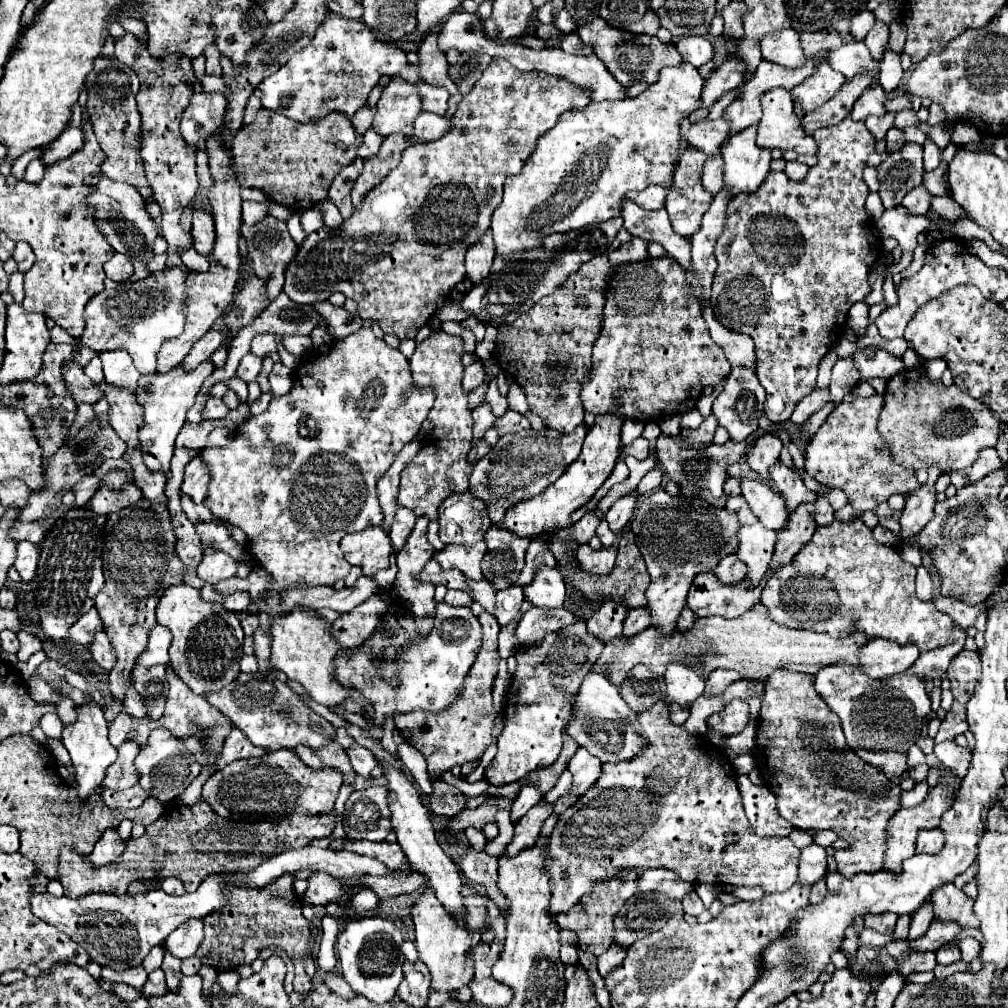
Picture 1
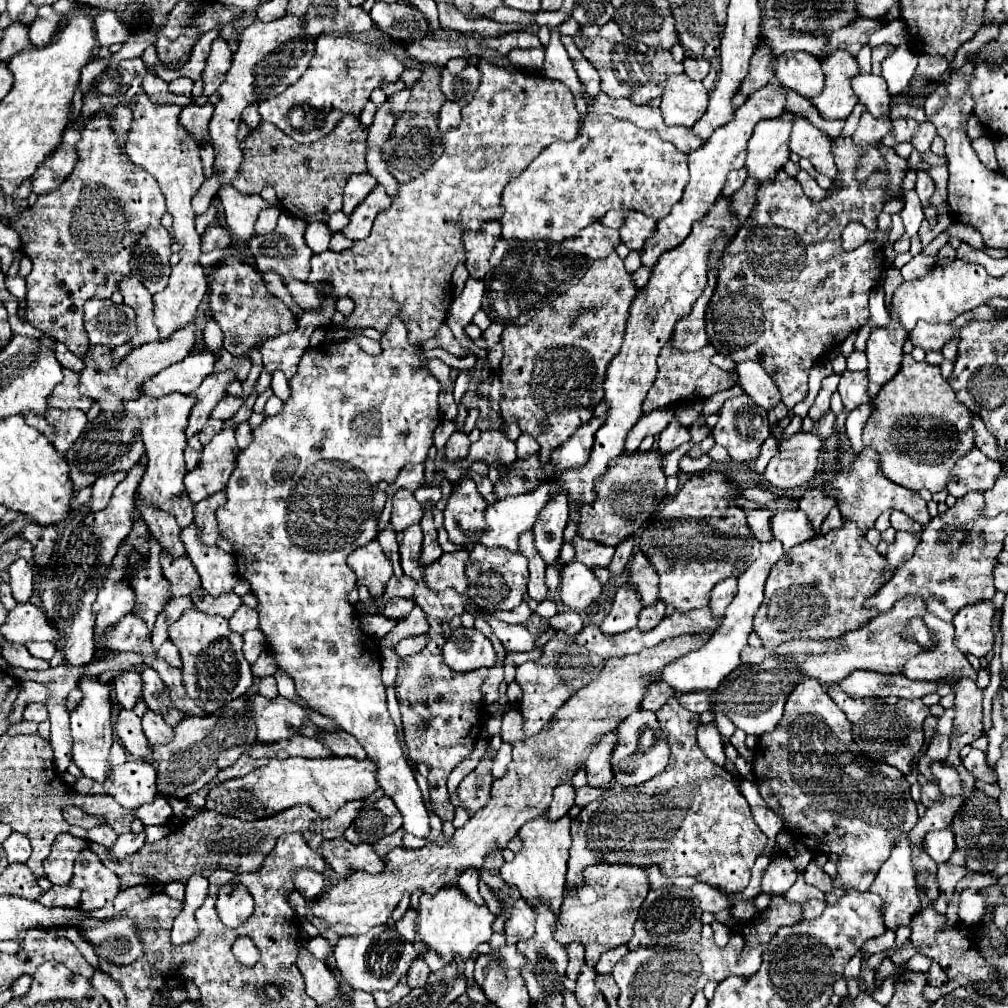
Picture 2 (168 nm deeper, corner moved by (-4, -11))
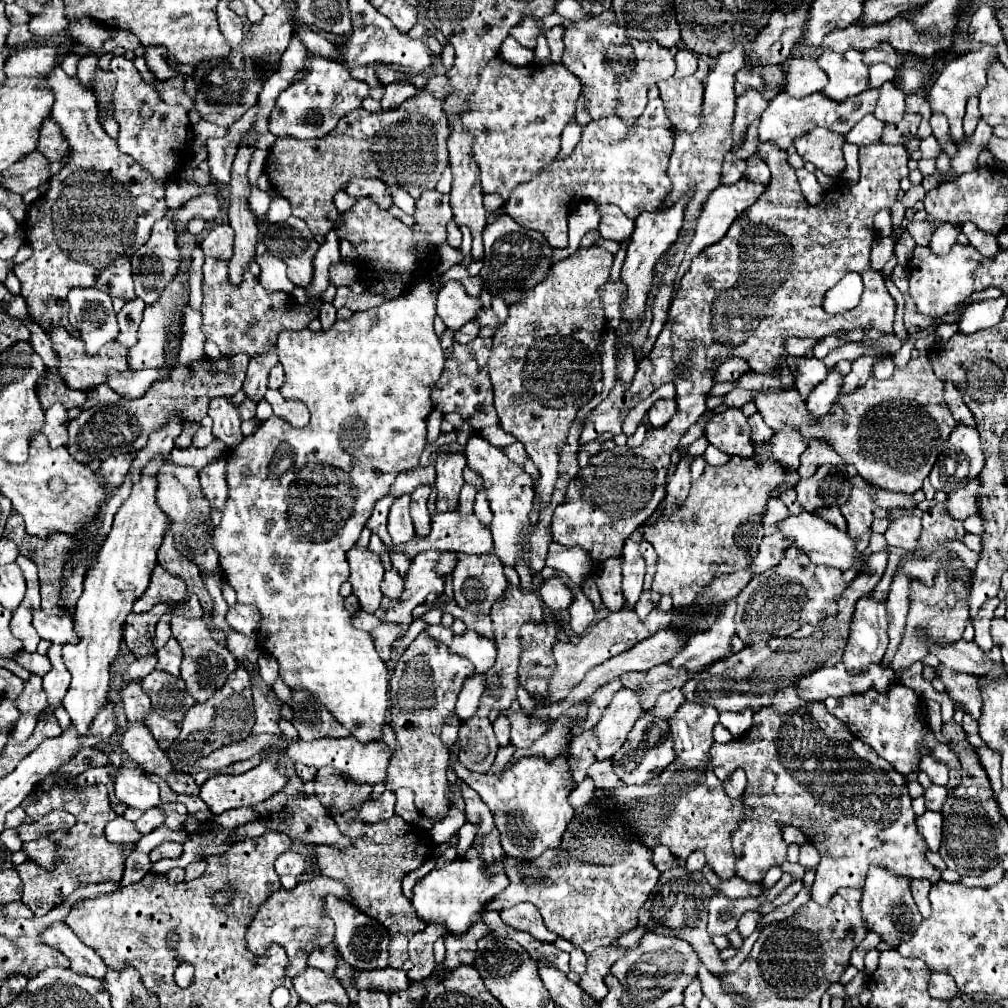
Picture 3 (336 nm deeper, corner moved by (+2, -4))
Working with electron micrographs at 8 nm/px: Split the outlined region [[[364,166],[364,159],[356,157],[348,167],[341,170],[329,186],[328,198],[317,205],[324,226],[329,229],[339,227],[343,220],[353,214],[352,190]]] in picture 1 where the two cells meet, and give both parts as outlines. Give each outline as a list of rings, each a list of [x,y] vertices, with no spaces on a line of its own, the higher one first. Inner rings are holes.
[[[356,157],[348,167],[341,170],[329,186],[328,198],[334,208],[340,211],[343,220],[353,214],[352,190],[356,179],[359,178],[364,166],[364,159]]]
[[[329,198],[323,200],[321,204],[318,204],[317,208],[319,209],[319,212],[321,212],[325,227],[334,229],[343,223],[343,217],[341,216],[340,211],[338,211],[337,208],[334,208],[334,205],[329,201]]]

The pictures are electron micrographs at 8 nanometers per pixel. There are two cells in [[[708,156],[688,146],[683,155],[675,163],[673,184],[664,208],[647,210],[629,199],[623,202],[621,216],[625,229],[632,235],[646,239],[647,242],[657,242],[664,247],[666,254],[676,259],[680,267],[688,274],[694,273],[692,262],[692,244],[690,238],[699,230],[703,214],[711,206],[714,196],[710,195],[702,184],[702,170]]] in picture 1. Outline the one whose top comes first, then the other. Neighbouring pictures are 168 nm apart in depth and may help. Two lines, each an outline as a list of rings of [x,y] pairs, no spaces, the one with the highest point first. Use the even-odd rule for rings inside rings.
[[[688,146],[683,155],[675,163],[673,184],[670,186],[670,193],[664,208],[669,214],[671,226],[683,237],[691,238],[697,230],[699,230],[703,214],[711,206],[714,196],[710,195],[702,184],[702,170],[708,156],[696,149],[696,147]]]
[[[629,199],[622,204],[621,216],[625,229],[632,236],[659,243],[685,272],[694,273],[691,240],[674,230],[665,208],[647,210]]]

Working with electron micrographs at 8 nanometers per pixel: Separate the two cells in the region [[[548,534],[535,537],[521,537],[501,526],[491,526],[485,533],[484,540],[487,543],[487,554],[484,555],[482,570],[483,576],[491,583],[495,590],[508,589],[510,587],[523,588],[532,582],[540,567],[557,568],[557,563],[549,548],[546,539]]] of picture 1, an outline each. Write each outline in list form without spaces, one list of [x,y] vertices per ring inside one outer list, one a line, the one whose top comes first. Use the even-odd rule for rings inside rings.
[[[491,526],[485,533],[484,540],[487,543],[487,554],[484,555],[482,563],[484,578],[495,590],[510,588],[524,567],[527,548],[532,538],[521,537],[501,526]]]
[[[543,534],[532,537],[530,546],[527,548],[524,567],[516,577],[514,584],[512,584],[512,588],[523,588],[530,584],[540,567],[557,568],[556,560],[547,548],[546,539],[548,536],[548,534]]]

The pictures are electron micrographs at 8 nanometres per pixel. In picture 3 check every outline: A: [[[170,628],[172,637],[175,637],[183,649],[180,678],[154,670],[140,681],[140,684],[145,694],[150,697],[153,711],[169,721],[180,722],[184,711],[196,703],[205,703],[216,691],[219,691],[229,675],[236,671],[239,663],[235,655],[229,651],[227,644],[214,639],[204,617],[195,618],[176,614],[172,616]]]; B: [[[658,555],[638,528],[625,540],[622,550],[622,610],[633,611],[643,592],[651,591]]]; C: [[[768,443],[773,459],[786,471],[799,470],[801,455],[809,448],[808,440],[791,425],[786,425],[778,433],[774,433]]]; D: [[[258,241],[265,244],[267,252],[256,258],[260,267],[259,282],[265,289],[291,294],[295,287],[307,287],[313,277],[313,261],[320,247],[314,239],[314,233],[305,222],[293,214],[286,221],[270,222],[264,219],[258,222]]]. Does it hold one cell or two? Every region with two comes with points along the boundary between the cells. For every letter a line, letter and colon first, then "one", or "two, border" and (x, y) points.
A: two, border (180, 677), (186, 691), (197, 702)
B: two, border (643, 539), (639, 543), (639, 551), (645, 563), (642, 584), (644, 591)
C: one
D: two, border (267, 252), (278, 257), (285, 264), (286, 275), (296, 286)

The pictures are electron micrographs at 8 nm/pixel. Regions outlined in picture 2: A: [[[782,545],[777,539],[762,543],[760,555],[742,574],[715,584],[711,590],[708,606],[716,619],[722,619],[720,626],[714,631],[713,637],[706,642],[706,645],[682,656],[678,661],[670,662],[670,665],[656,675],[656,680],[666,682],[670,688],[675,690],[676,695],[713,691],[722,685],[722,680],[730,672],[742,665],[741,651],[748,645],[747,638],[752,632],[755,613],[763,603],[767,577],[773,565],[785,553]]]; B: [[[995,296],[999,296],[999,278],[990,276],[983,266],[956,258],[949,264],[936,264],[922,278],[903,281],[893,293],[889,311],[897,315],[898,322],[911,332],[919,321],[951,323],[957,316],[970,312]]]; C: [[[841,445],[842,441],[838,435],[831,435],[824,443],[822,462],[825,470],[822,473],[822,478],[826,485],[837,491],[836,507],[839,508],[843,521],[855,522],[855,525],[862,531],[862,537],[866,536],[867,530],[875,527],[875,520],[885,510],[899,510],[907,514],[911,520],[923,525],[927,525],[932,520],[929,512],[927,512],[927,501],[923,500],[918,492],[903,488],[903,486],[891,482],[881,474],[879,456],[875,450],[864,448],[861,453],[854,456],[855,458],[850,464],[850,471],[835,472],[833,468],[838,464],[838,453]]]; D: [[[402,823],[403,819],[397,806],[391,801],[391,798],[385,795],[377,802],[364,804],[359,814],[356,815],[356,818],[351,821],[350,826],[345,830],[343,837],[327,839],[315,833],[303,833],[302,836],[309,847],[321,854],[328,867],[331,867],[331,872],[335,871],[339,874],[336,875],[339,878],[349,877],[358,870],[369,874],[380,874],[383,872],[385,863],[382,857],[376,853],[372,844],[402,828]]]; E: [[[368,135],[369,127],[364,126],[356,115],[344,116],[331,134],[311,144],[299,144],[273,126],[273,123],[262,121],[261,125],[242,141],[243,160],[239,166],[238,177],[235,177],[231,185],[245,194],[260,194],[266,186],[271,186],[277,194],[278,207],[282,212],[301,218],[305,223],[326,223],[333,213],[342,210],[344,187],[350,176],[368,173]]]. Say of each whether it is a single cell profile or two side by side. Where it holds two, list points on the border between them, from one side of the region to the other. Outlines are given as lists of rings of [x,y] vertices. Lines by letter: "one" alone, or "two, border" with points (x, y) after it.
A: two, border (738, 577), (737, 589), (721, 618)
B: one
C: one
D: two, border (343, 837), (352, 843), (364, 841), (371, 845)
E: one

